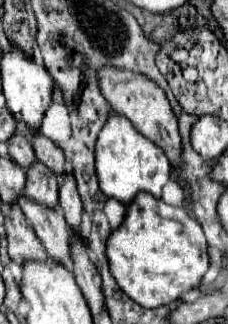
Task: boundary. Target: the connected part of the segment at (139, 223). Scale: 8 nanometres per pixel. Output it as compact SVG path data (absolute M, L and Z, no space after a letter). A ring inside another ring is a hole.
M137 194L127 206L121 228L107 240L107 258L119 288L143 308L159 308L195 290L209 270L207 240L201 224L187 214L185 206L169 206L151 194Z

